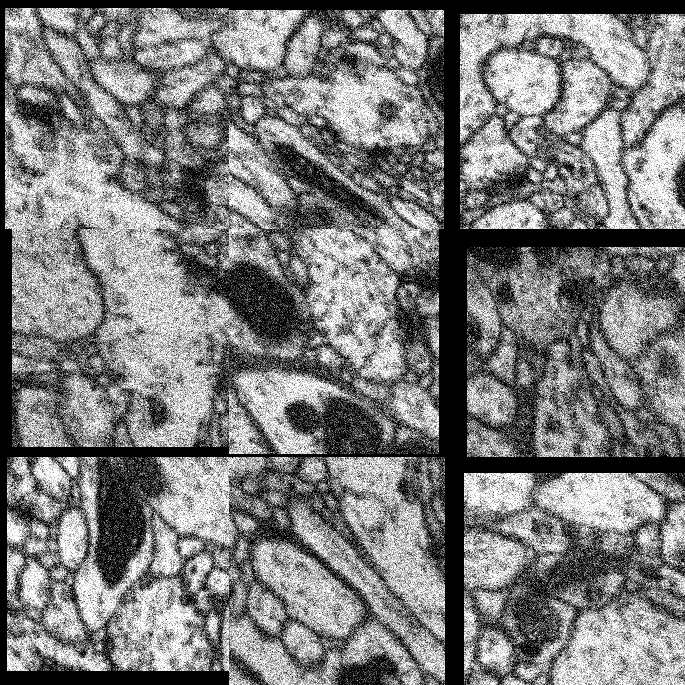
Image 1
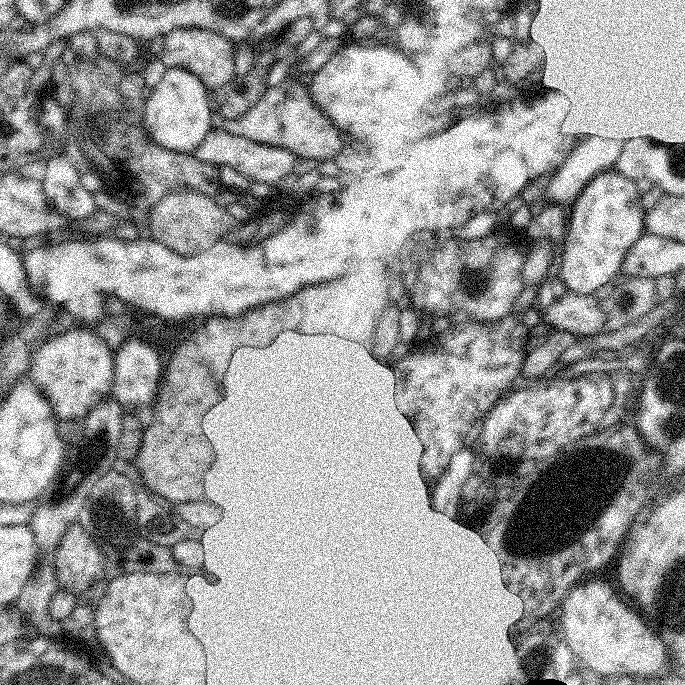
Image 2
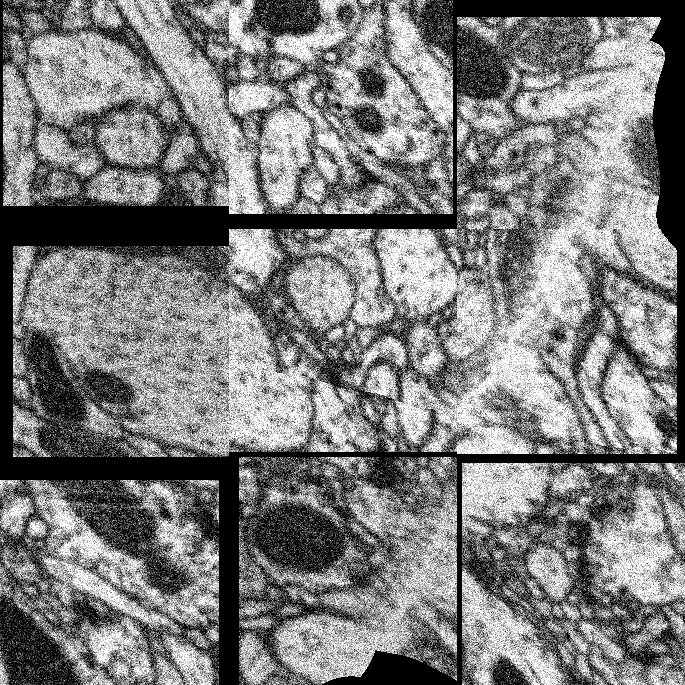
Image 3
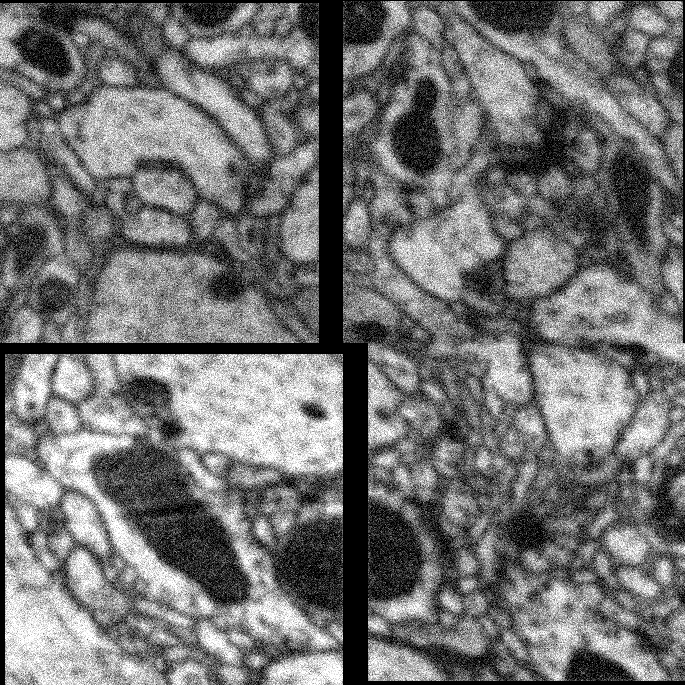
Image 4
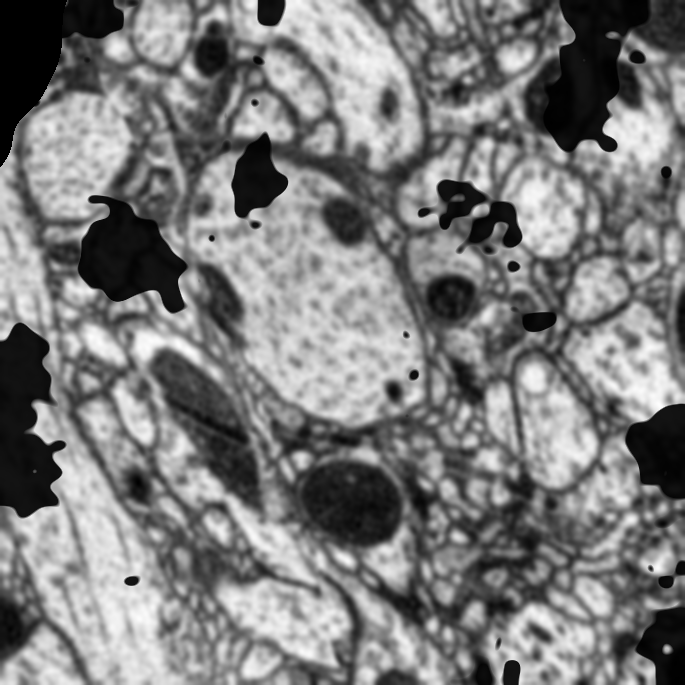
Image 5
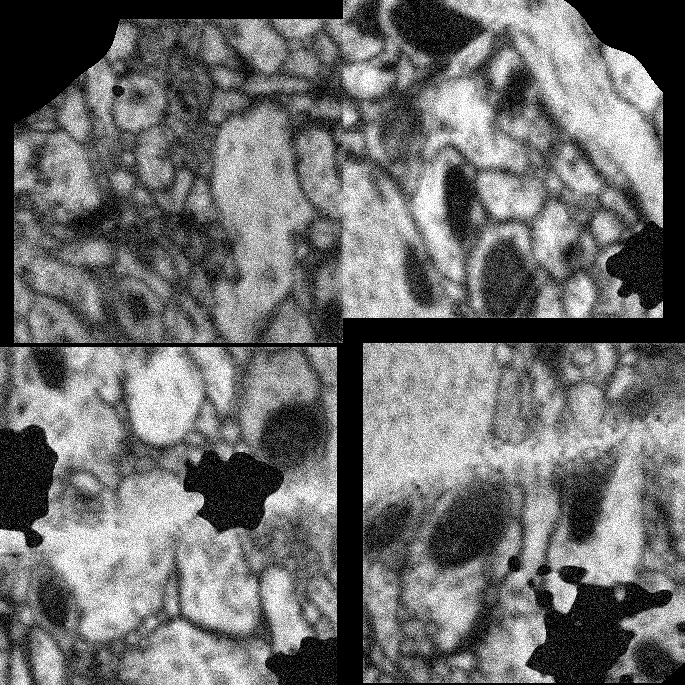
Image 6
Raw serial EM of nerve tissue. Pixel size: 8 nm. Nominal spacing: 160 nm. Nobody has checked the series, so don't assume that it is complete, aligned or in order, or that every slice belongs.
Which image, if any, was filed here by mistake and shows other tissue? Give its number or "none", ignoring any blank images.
none

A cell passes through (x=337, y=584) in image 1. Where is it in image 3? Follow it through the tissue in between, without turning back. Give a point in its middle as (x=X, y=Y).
(x=327, y=650)

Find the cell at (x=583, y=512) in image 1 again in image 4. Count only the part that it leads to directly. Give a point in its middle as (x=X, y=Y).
(x=110, y=135)

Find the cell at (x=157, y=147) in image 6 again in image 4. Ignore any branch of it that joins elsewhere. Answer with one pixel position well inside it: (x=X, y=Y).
(x=271, y=79)

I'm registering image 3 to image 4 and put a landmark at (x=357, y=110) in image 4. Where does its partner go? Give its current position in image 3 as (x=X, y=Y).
(x=293, y=89)

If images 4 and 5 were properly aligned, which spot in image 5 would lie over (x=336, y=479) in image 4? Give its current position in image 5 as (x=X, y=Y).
(x=359, y=424)

